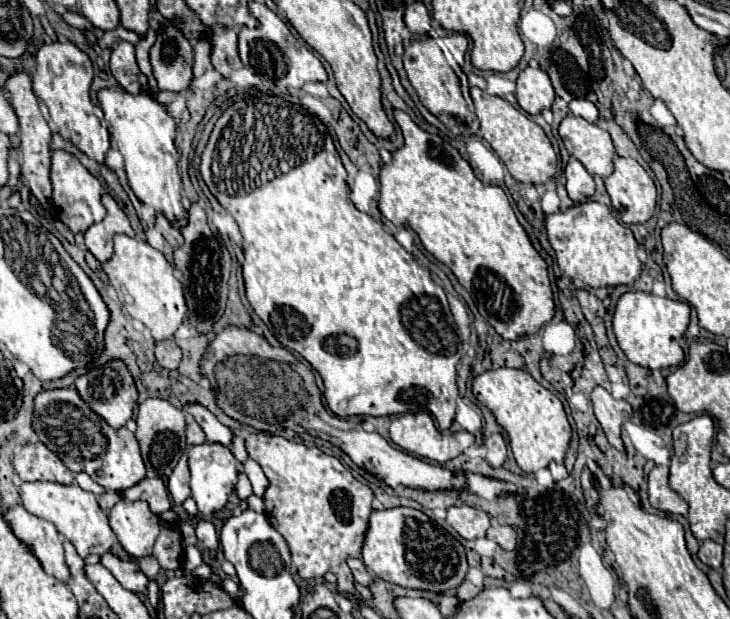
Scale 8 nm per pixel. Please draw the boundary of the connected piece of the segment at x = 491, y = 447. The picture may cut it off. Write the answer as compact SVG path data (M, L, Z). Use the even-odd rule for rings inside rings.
M498 433L498 435L492 435L484 441L484 447L486 447L486 461L490 467L502 467L506 457L508 457L508 449L506 449L506 443L504 443L504 437Z

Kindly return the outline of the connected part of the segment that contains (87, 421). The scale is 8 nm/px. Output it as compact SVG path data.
M76 389L42 391L36 395L34 405L34 431L38 439L46 447L52 447L52 451L56 451L56 455L68 463L72 473L84 471L98 485L116 493L140 483L140 479L146 477L144 461L140 457L140 447L134 433L130 433L126 427L112 429L80 399Z

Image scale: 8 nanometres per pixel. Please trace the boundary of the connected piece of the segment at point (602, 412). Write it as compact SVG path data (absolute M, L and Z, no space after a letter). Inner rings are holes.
M594 387L590 393L590 399L594 405L594 415L600 421L608 441L616 449L626 451L620 439L620 429L622 429L622 423L628 417L632 417L632 407L624 399L614 399L604 387Z

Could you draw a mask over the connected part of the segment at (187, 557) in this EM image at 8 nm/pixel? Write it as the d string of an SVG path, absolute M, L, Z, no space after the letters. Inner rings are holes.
M186 547L186 551L184 551L184 569L192 571L198 565L202 565L202 553L196 547Z

